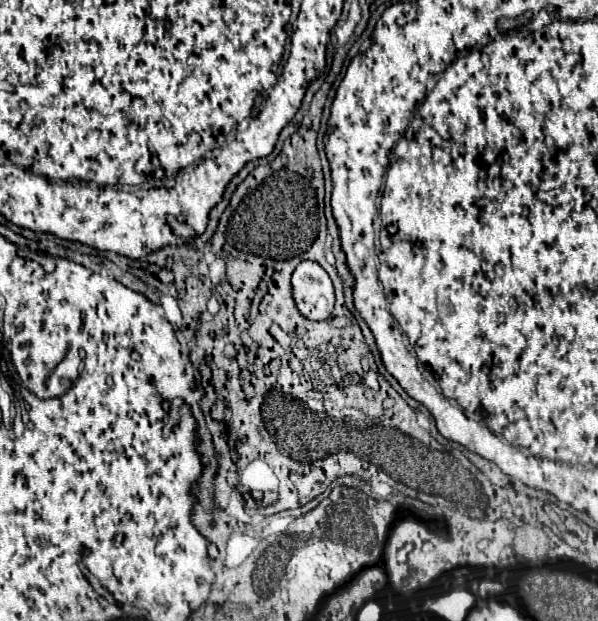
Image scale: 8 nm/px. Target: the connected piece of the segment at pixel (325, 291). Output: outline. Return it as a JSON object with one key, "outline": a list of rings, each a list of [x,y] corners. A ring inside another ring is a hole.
{"outline":[[[303,260],[293,272],[293,298],[309,320],[327,320],[333,312],[335,292],[329,274],[311,260]]]}

